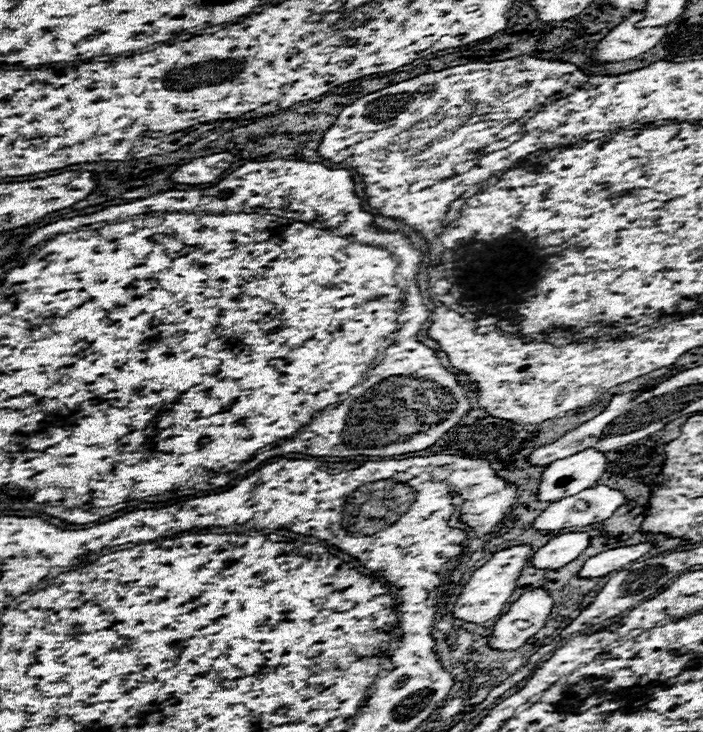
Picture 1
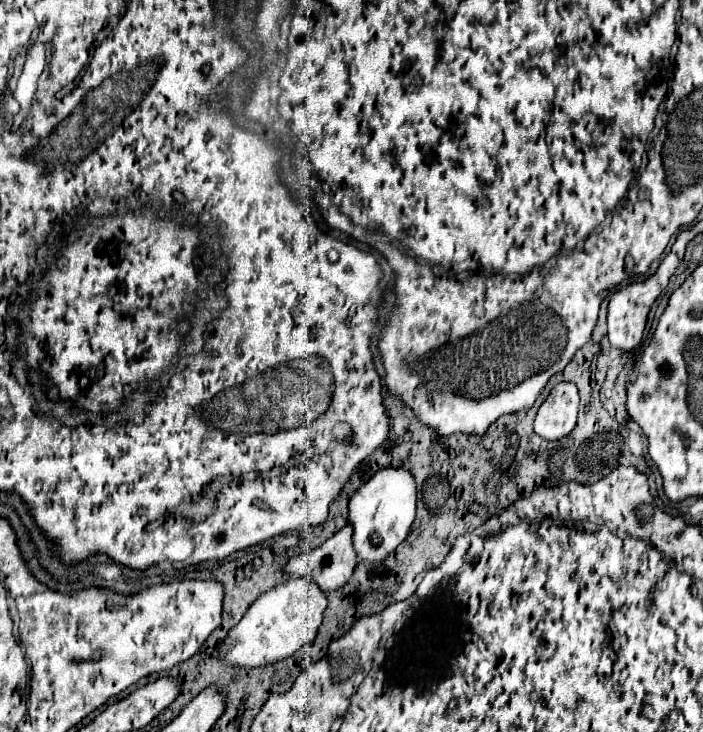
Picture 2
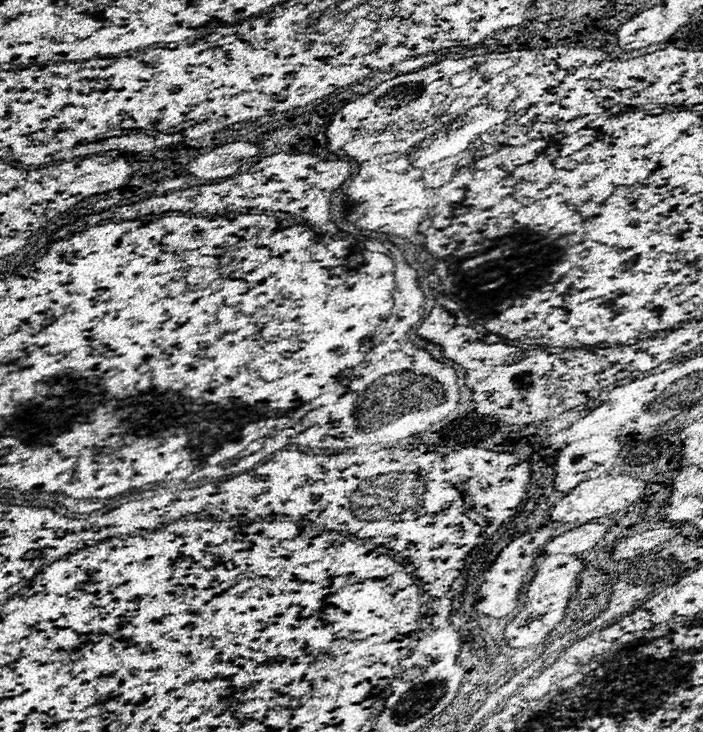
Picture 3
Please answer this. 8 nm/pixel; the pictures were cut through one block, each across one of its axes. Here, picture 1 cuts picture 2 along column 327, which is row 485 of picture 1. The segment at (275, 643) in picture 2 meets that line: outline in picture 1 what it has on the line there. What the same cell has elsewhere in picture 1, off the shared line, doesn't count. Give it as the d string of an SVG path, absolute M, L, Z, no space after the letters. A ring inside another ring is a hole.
M604 484L592 486L574 496L552 502L534 520L534 528L562 530L562 528L572 528L572 526L588 526L588 524L604 522L624 502L626 502L626 496L620 490L608 488Z

